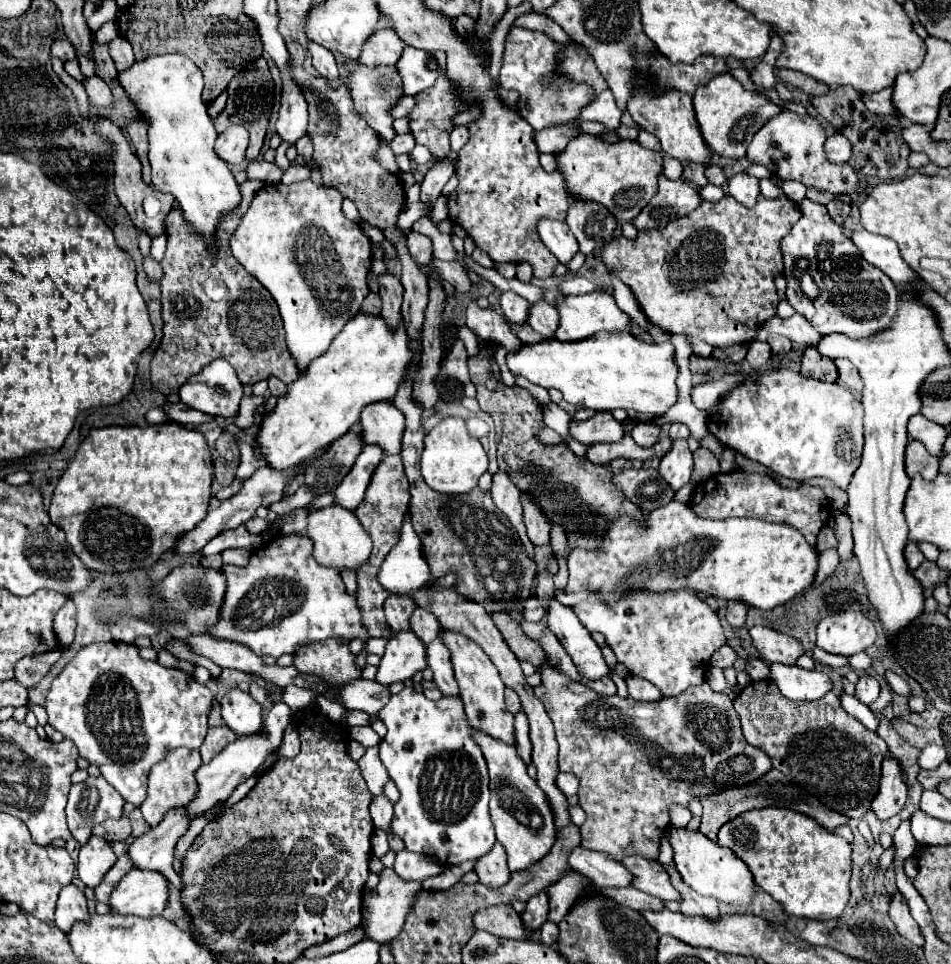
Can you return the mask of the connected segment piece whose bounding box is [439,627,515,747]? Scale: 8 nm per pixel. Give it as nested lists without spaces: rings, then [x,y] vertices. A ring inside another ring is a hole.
[[[441,627],[439,637],[441,637],[443,645],[451,653],[451,663],[453,663],[453,669],[455,669],[455,679],[457,679],[457,683],[461,687],[461,699],[463,699],[465,713],[467,713],[467,719],[469,719],[471,727],[481,729],[481,731],[489,733],[493,739],[501,739],[501,741],[505,741],[505,743],[515,747],[513,715],[505,707],[505,695],[503,695],[505,685],[499,679],[497,667],[491,663],[487,653],[475,641],[467,639],[465,635]]]

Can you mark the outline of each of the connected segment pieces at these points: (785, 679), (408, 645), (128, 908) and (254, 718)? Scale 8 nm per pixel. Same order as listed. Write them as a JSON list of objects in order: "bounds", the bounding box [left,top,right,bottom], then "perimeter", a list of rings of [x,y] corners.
[{"bounds":[769,665,833,701],"perimeter":[[[771,665],[769,679],[791,701],[815,701],[831,691],[833,683],[823,671],[805,671],[797,665]]]},{"bounds":[375,631,425,685],"perimeter":[[[413,631],[393,633],[377,667],[375,681],[381,685],[391,685],[397,681],[405,683],[425,667],[425,645],[419,641],[419,637]]]},{"bounds":[109,869,167,917],"perimeter":[[[131,869],[109,899],[113,915],[155,917],[167,905],[167,879],[157,871]]]},{"bounds":[221,689,263,735],"perimeter":[[[231,689],[221,699],[221,715],[225,725],[237,735],[253,735],[261,729],[263,709],[261,705],[245,691]]]}]

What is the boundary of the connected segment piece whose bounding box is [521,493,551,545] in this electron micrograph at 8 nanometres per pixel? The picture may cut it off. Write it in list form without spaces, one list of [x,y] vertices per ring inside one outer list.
[[[521,493],[521,505],[523,505],[523,521],[525,521],[531,543],[549,545],[551,527],[547,523],[547,517],[543,515],[543,511],[539,511],[539,507],[535,507],[535,503],[531,503],[531,499],[527,499],[527,495],[523,495],[523,493]]]

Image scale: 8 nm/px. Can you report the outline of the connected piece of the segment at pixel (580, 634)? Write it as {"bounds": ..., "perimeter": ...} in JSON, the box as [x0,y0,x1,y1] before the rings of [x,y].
{"bounds":[547,599,609,679],"perimeter":[[[551,599],[547,603],[547,625],[563,643],[571,655],[579,673],[587,679],[601,679],[609,675],[609,667],[601,655],[599,645],[591,639],[591,633],[573,615],[573,609]]]}

